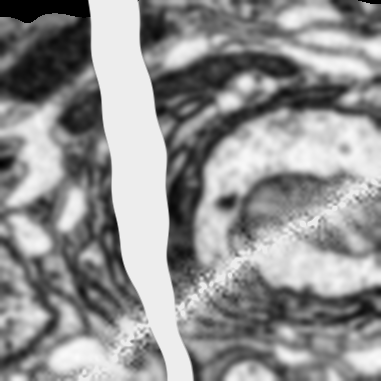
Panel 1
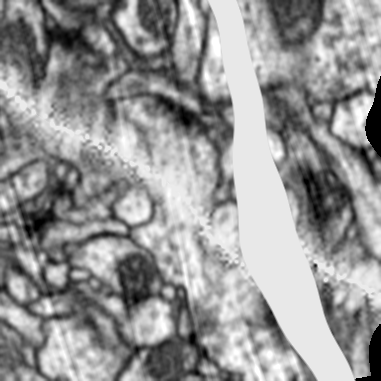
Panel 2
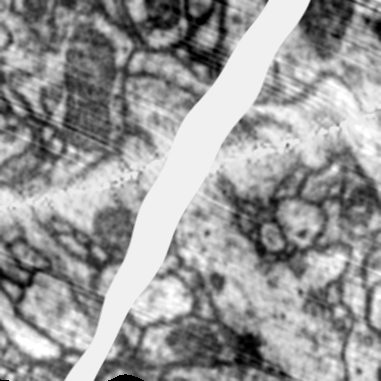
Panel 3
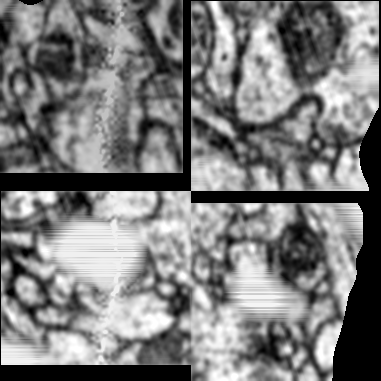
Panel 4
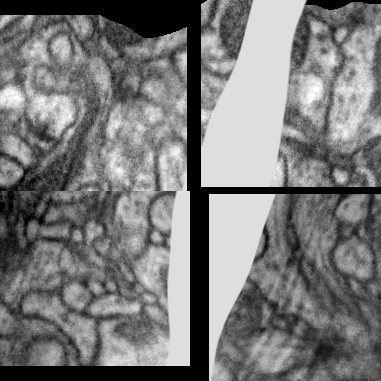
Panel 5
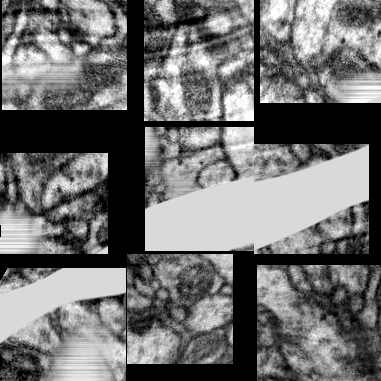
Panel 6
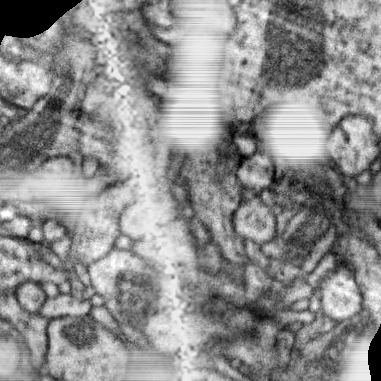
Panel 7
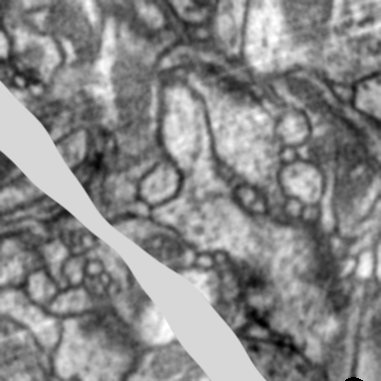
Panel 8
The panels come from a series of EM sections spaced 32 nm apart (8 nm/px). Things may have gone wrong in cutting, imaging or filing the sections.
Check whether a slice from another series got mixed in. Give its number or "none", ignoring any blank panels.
1

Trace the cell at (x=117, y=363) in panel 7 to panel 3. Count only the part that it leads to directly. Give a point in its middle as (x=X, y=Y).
(x=48, y=305)

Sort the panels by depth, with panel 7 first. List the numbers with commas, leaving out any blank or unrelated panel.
7, 5, 6, 8, 2, 4, 3

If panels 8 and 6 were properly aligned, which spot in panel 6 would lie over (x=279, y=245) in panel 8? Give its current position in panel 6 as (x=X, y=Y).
(x=320, y=324)

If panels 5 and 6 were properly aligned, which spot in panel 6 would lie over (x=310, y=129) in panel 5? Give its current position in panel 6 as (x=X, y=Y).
(x=274, y=49)

